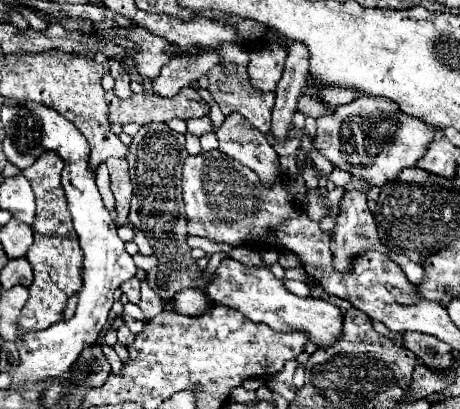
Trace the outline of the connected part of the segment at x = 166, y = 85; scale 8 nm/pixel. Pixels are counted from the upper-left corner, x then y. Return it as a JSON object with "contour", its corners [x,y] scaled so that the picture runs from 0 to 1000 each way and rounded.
{"contour":[[[435,127],[435,132],[400,132],[365,152],[348,186],[335,200],[335,225],[348,235],[383,235],[391,215],[430,200],[448,186],[470,156],[478,156],[474,127]]]}

